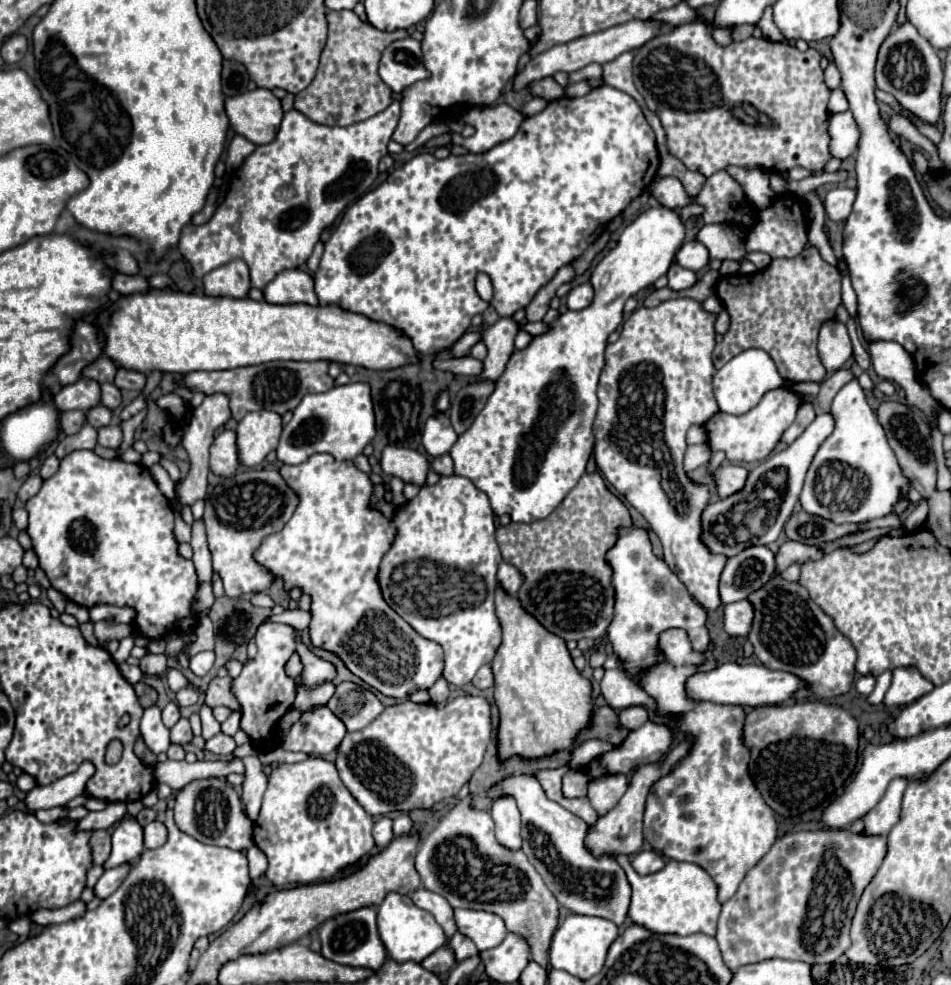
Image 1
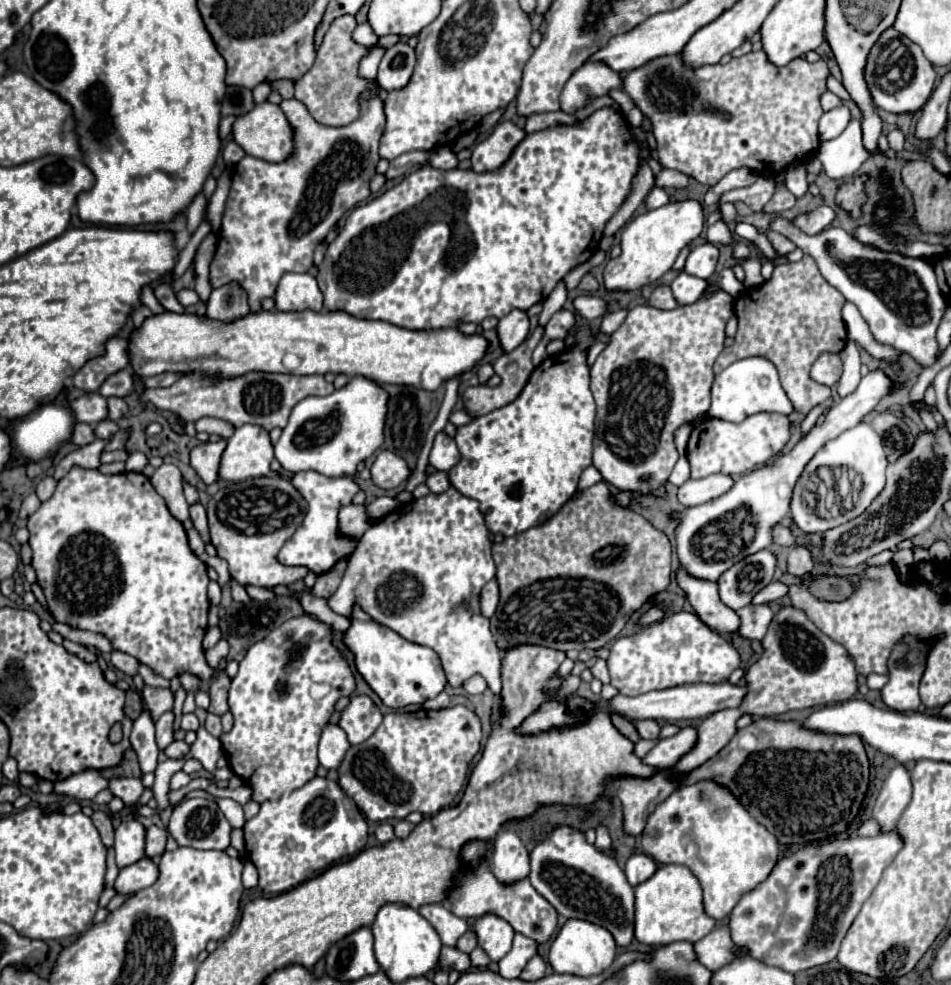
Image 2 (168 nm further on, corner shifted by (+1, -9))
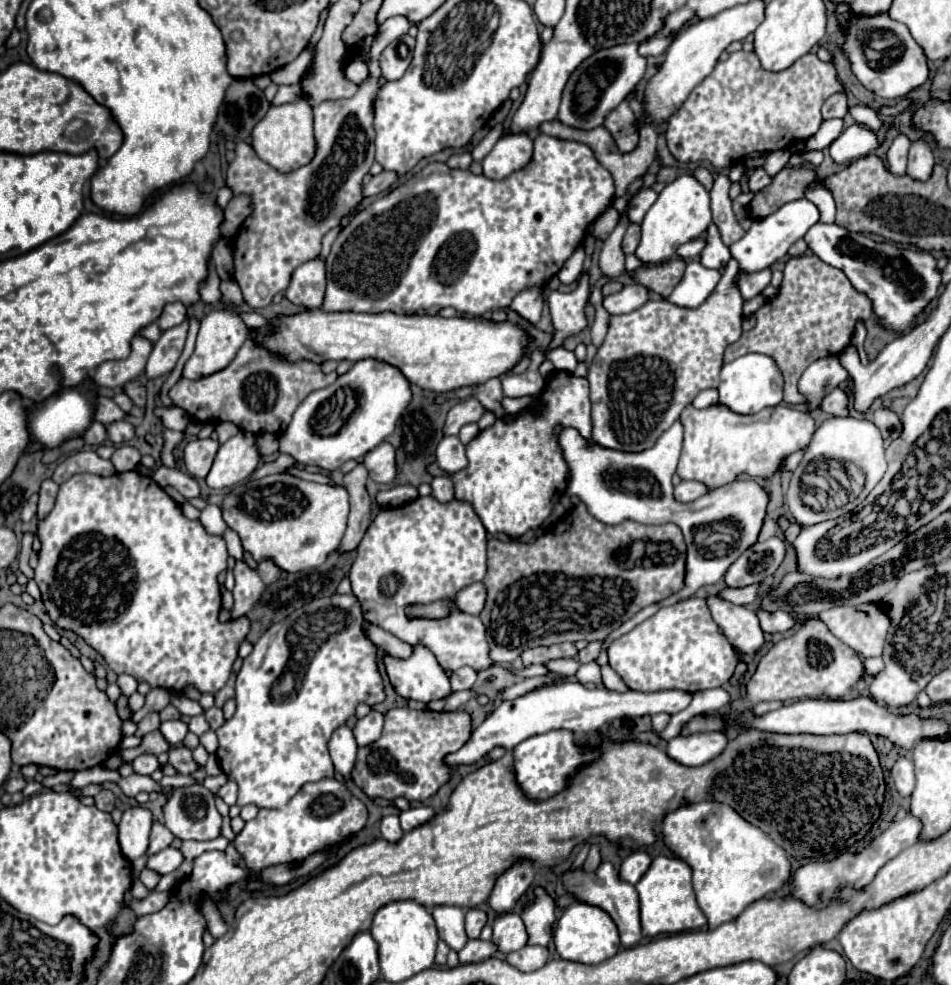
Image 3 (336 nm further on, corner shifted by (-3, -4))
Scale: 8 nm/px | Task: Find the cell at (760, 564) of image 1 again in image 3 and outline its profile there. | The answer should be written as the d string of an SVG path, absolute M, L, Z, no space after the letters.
M771 537L763 543L751 545L725 573L729 587L745 587L751 583L761 583L765 577L773 575L785 557L785 541L781 537Z

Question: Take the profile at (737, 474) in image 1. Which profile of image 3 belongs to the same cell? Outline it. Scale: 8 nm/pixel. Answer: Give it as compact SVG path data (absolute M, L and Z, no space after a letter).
M681 481L675 487L675 499L681 501L681 503L691 503L691 501L699 499L705 493L707 493L707 487L699 481Z

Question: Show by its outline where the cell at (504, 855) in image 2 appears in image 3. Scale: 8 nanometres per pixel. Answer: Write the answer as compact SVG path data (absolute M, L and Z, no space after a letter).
M519 861L497 879L489 897L489 905L497 915L509 913L517 907L533 881L533 871L531 861Z

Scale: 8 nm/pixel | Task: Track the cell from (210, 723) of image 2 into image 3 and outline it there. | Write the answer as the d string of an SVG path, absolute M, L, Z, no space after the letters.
M211 707L211 709L207 709L207 711L205 711L205 717L207 717L207 721L209 721L209 725L211 725L213 731L219 729L219 727L225 723L225 719L223 719L223 711L221 711L219 707Z

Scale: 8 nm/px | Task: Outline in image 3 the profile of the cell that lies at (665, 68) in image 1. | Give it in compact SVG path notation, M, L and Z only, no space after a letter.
M737 51L731 53L727 61L717 63L713 73L699 83L687 101L681 105L679 113L675 113L667 123L667 147L677 161L709 161L715 169L731 167L737 161L745 159L745 155L759 151L771 153L777 149L791 147L797 139L809 139L817 133L821 125L821 105L833 93L843 93L843 85L837 79L833 63L823 63L815 53L807 53L797 59L789 69L773 73L765 71L759 65L759 59L753 51Z

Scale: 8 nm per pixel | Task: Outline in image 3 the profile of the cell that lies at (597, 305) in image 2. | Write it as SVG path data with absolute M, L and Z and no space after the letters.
M627 285L623 287L619 293L605 297L603 305L609 313L617 315L617 313L631 313L635 309L639 309L641 305L645 305L649 299L649 289L643 285Z

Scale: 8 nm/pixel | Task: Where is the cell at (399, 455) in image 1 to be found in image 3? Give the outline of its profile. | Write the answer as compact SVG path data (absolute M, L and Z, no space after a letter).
M383 441L363 457L363 465L367 467L371 479L375 483L391 483L395 479L395 449L391 443Z

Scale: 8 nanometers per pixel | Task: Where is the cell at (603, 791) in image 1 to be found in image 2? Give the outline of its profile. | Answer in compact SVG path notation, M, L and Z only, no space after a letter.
M599 826L599 828L597 828L597 840L595 840L595 846L597 846L597 850L603 850L603 852L611 846L611 836L609 836L607 826Z

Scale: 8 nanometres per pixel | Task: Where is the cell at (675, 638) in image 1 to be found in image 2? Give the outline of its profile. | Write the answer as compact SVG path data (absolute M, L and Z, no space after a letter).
M675 612L651 628L615 640L607 668L611 684L621 694L639 696L651 690L663 690L679 684L715 684L727 680L731 672L739 668L739 652L729 646L723 636L709 630L695 614Z

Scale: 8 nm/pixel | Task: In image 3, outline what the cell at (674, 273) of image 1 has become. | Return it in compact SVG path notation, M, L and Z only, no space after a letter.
M689 261L683 279L667 297L667 301L671 301L677 307L697 309L715 291L719 279L719 271L707 269L699 261Z

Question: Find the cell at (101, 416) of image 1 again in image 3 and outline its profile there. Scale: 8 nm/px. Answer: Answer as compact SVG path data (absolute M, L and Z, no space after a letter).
M115 421L107 427L107 433L115 445L121 445L121 443L127 443L129 439L133 439L135 427L129 421Z

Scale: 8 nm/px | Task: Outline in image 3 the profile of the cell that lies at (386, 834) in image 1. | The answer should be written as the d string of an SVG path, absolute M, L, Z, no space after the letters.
M387 815L381 819L381 835L383 839L397 843L403 837L403 829L399 825L399 815Z

